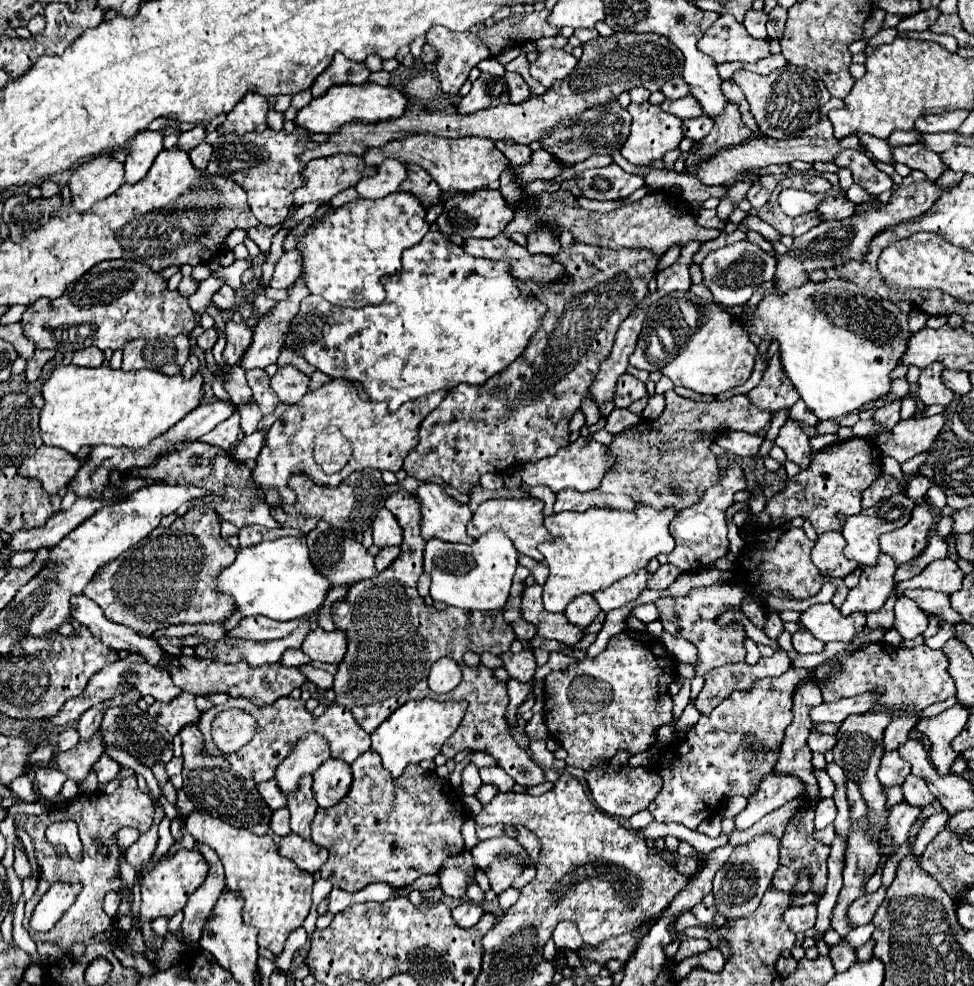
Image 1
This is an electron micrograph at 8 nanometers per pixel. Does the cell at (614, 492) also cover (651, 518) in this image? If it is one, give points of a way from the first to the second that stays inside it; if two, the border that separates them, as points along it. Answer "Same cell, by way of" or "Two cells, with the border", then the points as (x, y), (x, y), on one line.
Two cells, with the border (555, 513), (565, 511), (582, 513), (593, 507), (608, 507), (632, 511), (634, 506), (639, 503), (649, 504), (657, 509), (675, 506), (678, 512)

